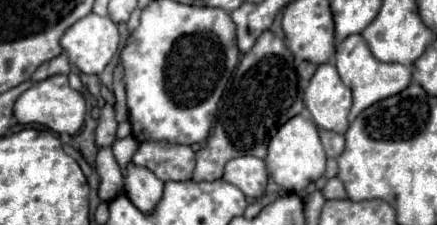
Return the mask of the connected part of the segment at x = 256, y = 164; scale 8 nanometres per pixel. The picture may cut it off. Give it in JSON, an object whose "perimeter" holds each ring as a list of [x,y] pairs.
{"perimeter":[[[253,155],[245,157],[235,157],[227,161],[223,179],[229,181],[231,185],[239,187],[245,197],[249,199],[259,199],[267,187],[267,169],[265,161]]]}

